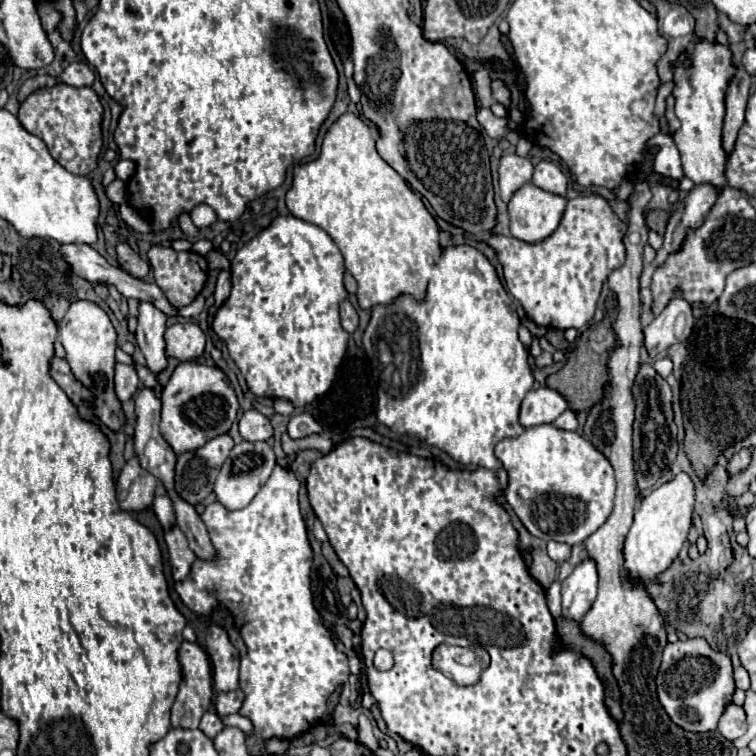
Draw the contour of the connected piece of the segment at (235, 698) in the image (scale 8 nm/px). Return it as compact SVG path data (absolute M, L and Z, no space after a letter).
M233 690L233 692L221 692L217 694L217 702L215 702L215 710L217 714L223 718L223 716L229 716L229 714L237 714L243 706L243 700L245 700L245 694L241 690Z

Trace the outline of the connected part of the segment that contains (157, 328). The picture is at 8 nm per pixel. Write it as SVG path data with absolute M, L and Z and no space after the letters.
M139 304L139 324L137 324L137 346L147 360L147 368L153 374L161 374L167 368L165 352L165 326L167 316L159 312L153 304Z

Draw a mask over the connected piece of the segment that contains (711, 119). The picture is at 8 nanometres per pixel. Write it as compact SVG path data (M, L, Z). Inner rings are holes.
M695 40L695 48L691 52L693 66L685 70L681 66L685 54L679 56L679 64L675 68L675 90L673 96L677 98L675 114L681 120L681 128L673 134L677 150L681 154L683 172L695 184L709 184L721 194L727 186L727 154L721 144L721 128L725 116L725 88L731 80L735 66L731 64L731 50L729 46L721 46L715 42Z

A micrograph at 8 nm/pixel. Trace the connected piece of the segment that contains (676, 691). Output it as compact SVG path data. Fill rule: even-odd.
M705 638L677 640L663 650L663 662L657 674L657 694L661 706L671 720L689 732L713 732L719 726L719 718L731 704L735 692L731 658L713 650Z

